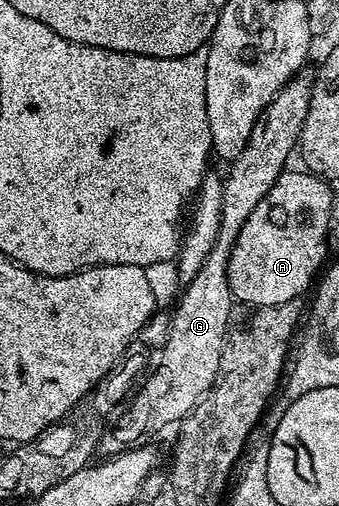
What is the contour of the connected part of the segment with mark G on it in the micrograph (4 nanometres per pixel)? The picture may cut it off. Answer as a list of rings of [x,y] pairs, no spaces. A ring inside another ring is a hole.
[[[303,69],[298,74],[291,77],[289,83],[275,95],[274,100],[262,111],[262,117],[256,121],[252,133],[248,137],[248,145],[244,147],[244,153],[236,157],[229,164],[230,172],[224,175],[223,183],[223,204],[220,212],[219,236],[216,237],[215,247],[208,254],[200,271],[184,287],[182,297],[178,301],[178,308],[169,316],[170,332],[167,335],[166,344],[160,348],[162,360],[158,363],[158,368],[150,376],[141,380],[140,386],[129,396],[125,404],[126,412],[119,417],[115,423],[111,422],[106,430],[102,432],[102,442],[100,451],[103,456],[113,457],[122,455],[126,451],[133,451],[136,447],[145,447],[151,442],[153,435],[161,433],[165,427],[181,424],[187,415],[202,406],[210,390],[214,387],[216,373],[220,369],[220,357],[226,344],[226,330],[230,324],[230,317],[236,307],[236,300],[230,292],[230,282],[228,281],[228,267],[230,254],[236,245],[236,237],[240,237],[240,229],[244,229],[244,221],[252,217],[252,209],[264,201],[268,189],[282,172],[287,170],[290,154],[295,154],[299,146],[304,121],[308,117],[310,108],[310,98],[314,92],[314,81],[316,75],[313,70]]]

